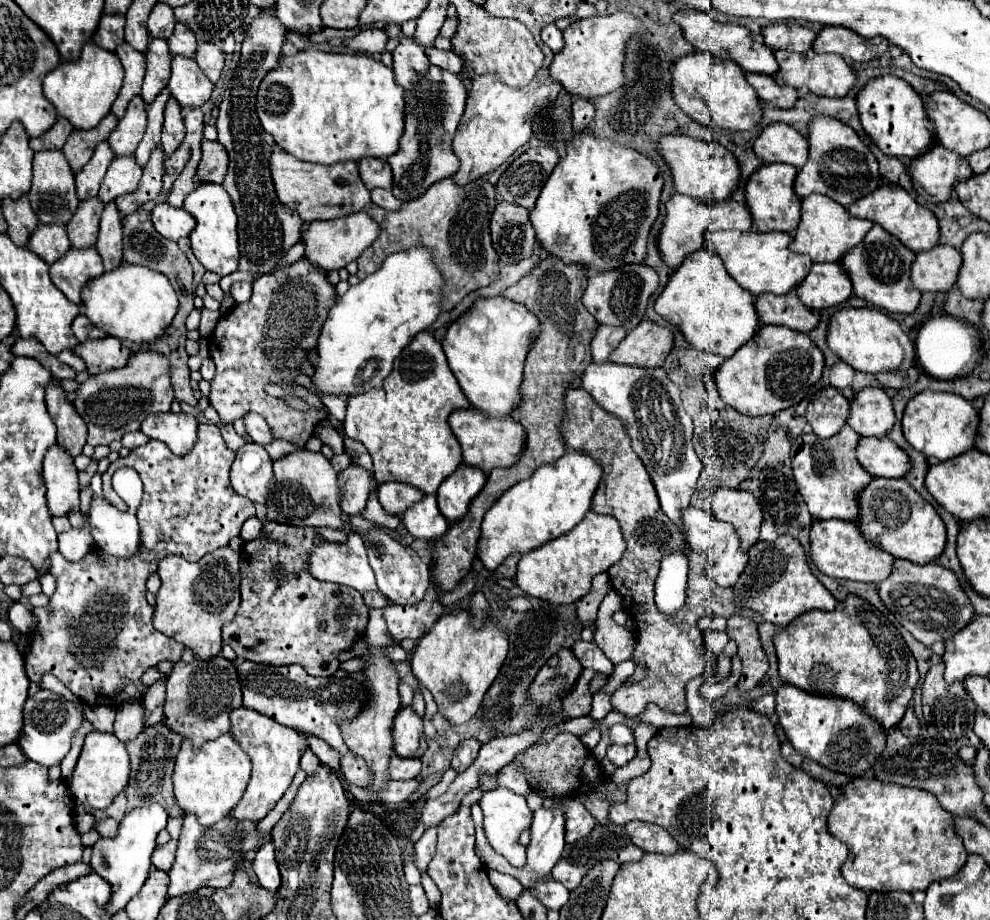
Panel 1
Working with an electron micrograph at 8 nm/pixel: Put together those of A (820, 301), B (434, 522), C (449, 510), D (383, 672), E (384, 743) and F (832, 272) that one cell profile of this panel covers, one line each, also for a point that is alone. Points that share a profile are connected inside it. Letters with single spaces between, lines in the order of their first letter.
A F
B
C
D E

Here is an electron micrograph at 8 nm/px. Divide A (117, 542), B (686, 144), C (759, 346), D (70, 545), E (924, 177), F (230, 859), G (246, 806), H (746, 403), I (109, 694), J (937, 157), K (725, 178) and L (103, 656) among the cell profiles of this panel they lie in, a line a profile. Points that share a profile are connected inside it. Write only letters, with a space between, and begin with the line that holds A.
A
B K
C H
D
E J
F
G
I L

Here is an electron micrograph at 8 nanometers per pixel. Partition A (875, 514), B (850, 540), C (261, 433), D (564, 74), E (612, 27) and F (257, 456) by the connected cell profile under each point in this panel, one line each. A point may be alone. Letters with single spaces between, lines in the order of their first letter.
A
B
C
D E
F

